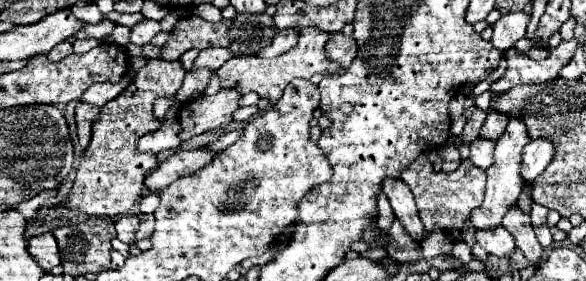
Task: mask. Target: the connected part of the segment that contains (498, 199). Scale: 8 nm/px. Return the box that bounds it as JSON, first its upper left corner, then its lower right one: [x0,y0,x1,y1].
[472,117,530,229]

